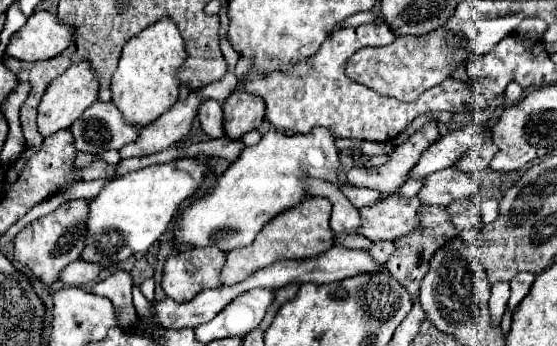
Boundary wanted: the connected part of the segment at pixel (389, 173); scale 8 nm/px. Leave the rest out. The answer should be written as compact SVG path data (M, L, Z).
M437 121L425 123L409 141L395 147L389 161L381 167L353 167L347 173L347 185L351 187L367 187L377 189L383 193L391 193L405 183L405 175L413 169L419 155L439 139L439 125Z

